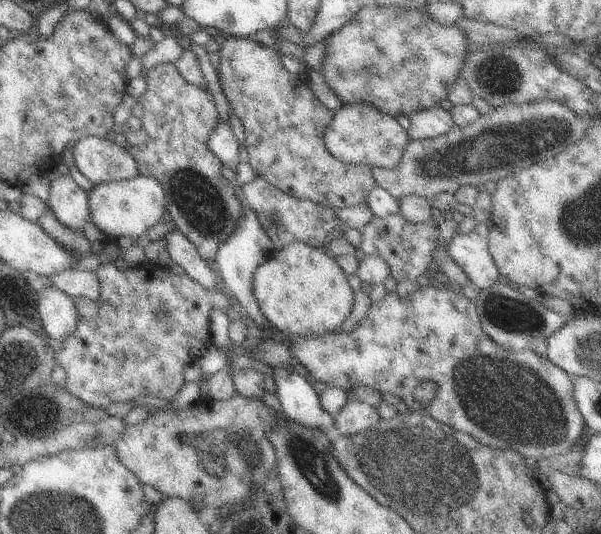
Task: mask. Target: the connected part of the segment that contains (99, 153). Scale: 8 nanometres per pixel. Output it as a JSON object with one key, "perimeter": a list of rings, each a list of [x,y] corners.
{"perimeter":[[[112,136],[83,137],[76,142],[72,154],[79,172],[93,185],[127,180],[139,175],[135,159]]]}

